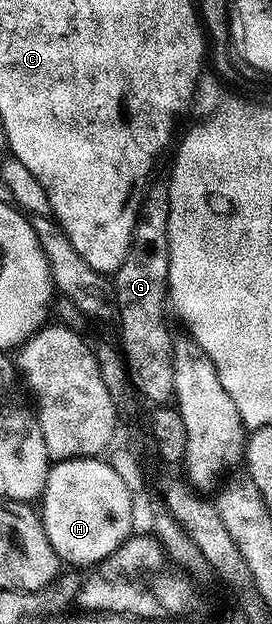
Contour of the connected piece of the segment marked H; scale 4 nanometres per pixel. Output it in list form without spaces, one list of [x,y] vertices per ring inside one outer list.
[[[73,457],[70,461],[55,462],[48,470],[46,487],[42,494],[42,520],[46,535],[50,539],[50,547],[54,547],[61,562],[65,566],[91,567],[118,551],[120,544],[134,533],[131,519],[133,496],[132,490],[126,487],[126,483],[122,483],[118,471],[114,471],[114,467],[107,460],[100,457]]]

